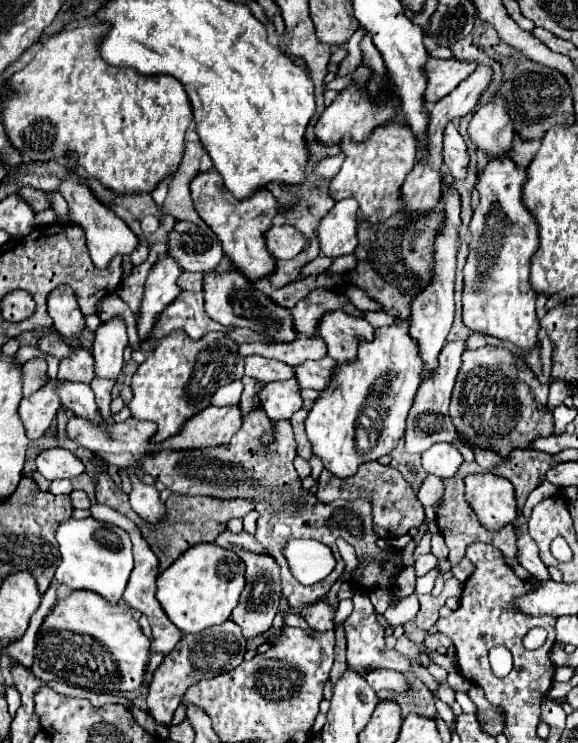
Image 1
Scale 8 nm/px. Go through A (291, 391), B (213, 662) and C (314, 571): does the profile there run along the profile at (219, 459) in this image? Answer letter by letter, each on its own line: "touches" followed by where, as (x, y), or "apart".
A: touches (270, 419)
B: apart
C: touches (326, 546)

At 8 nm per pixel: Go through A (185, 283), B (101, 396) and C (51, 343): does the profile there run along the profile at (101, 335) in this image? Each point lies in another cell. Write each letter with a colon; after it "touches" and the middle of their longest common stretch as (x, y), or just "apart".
A: apart
B: touches (106, 377)
C: apart

